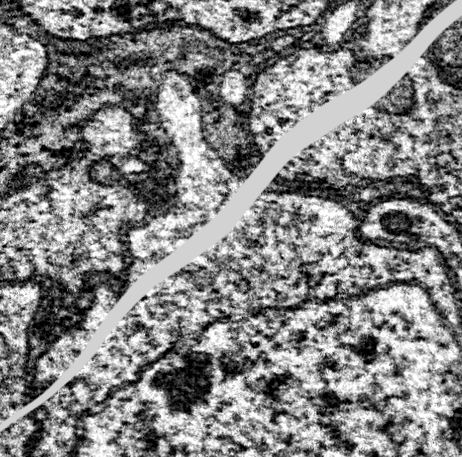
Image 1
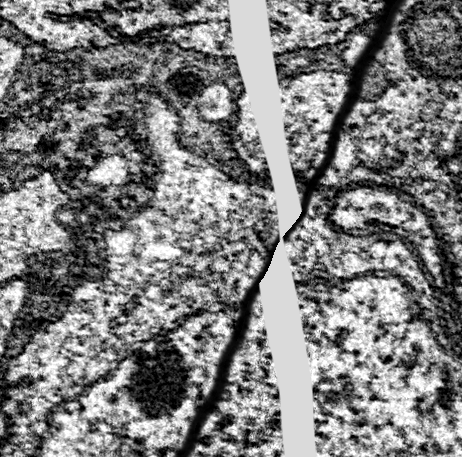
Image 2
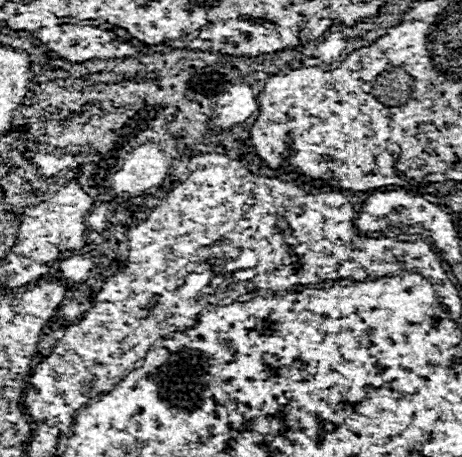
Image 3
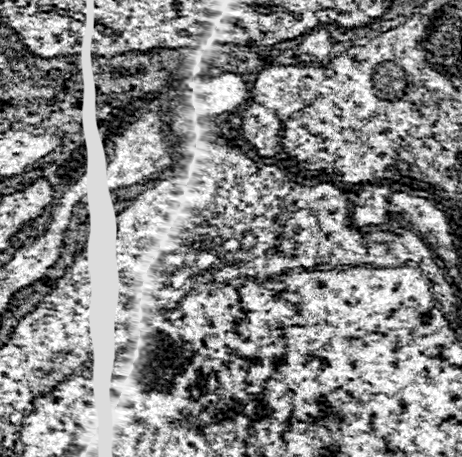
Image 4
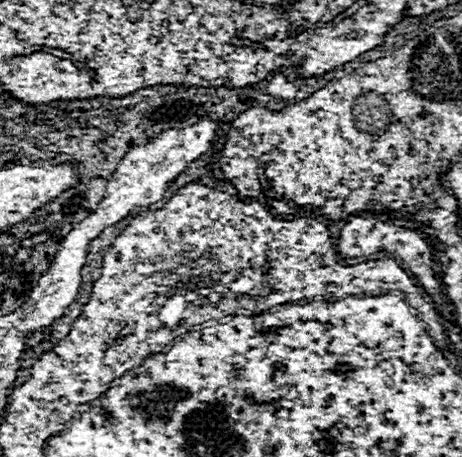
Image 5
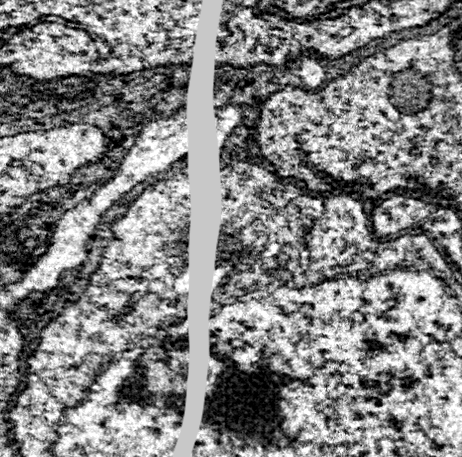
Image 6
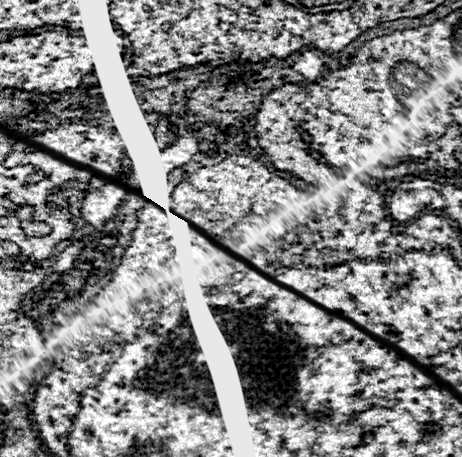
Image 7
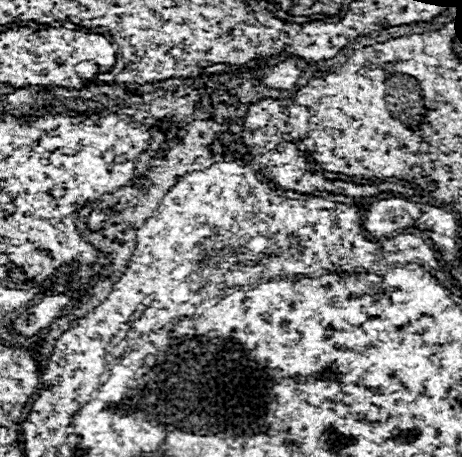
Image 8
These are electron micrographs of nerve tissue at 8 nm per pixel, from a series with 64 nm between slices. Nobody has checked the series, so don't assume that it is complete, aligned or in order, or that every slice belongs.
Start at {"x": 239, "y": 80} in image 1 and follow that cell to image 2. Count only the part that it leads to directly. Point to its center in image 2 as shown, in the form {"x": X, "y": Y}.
{"x": 217, "y": 103}

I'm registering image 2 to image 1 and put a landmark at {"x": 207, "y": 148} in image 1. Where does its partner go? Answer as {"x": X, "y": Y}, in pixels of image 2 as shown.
{"x": 190, "y": 157}

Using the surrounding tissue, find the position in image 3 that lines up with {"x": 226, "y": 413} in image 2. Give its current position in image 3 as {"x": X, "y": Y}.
{"x": 286, "y": 419}

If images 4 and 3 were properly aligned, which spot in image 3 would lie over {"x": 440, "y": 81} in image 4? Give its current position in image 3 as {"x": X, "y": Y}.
{"x": 449, "y": 85}

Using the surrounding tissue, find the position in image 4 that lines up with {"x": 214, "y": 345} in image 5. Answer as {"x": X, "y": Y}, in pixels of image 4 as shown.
{"x": 218, "y": 305}

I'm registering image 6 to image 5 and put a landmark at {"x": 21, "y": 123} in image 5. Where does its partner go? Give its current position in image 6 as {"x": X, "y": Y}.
{"x": 31, "y": 93}

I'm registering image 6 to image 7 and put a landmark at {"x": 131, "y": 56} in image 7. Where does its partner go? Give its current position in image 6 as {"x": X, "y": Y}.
{"x": 105, "y": 59}

